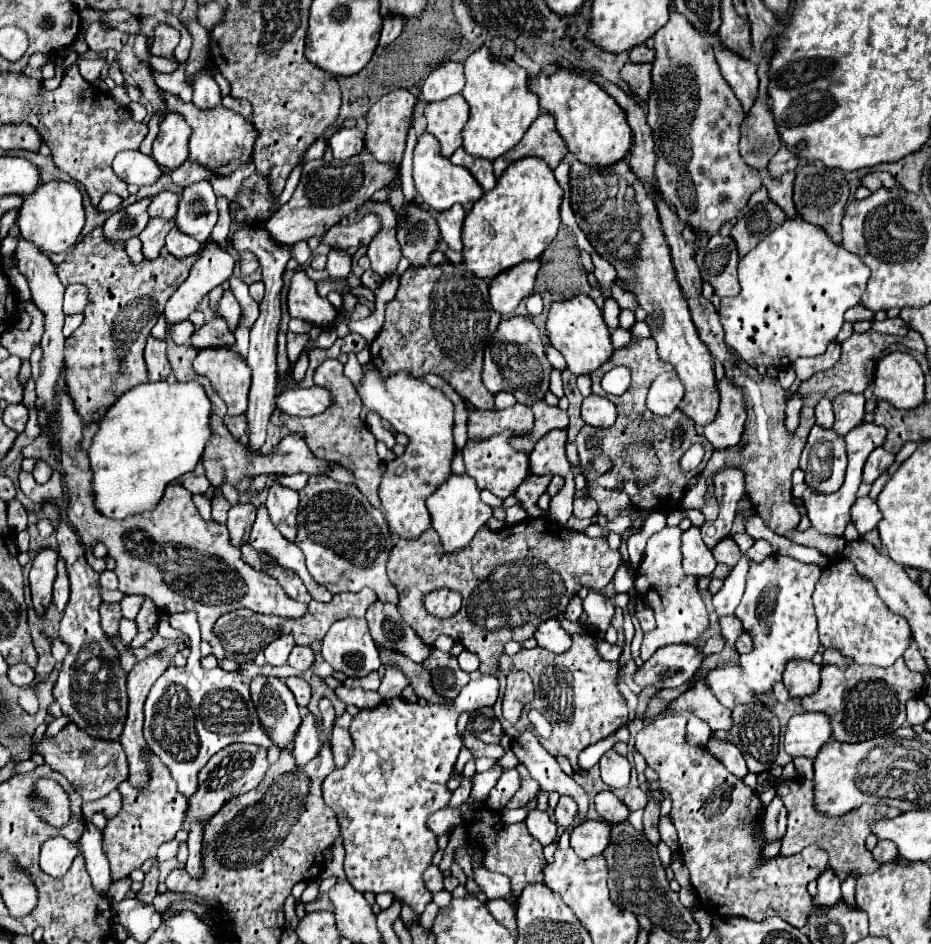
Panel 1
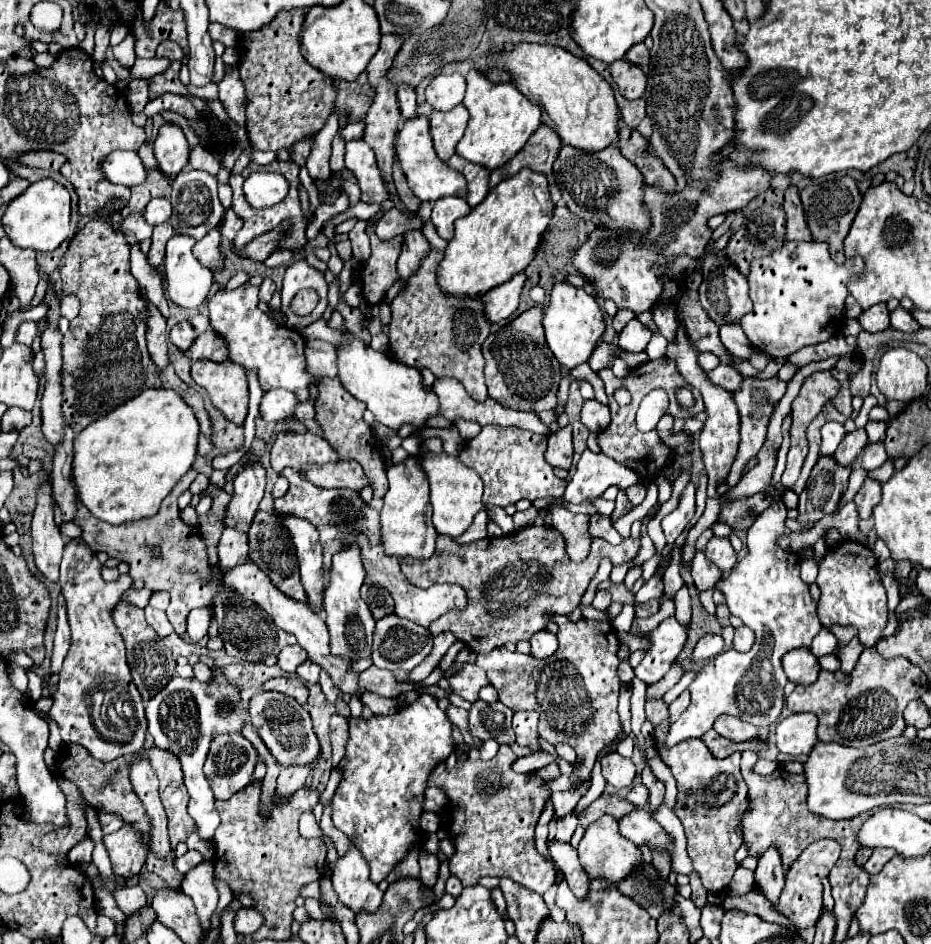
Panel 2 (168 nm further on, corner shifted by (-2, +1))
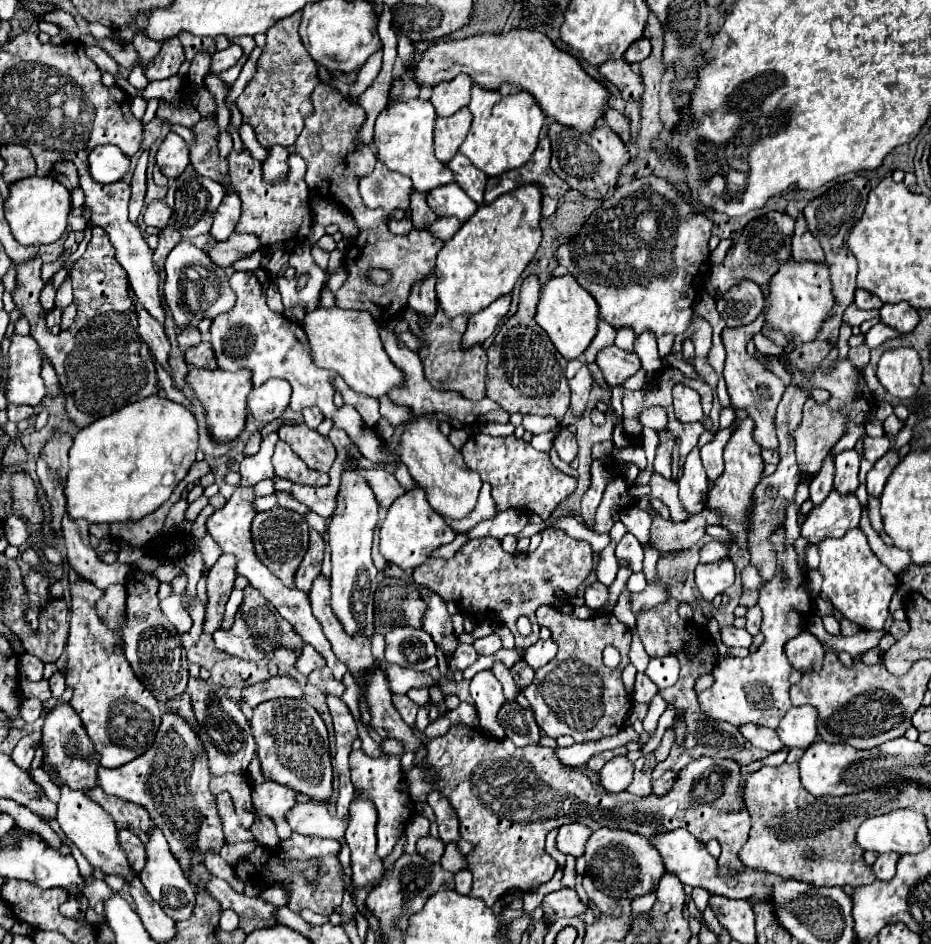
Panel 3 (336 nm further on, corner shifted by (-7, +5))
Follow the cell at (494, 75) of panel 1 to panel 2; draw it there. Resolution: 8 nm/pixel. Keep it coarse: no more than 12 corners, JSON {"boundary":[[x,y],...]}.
{"boundary":[[467,75],[457,155],[489,171],[541,125],[513,83]]}

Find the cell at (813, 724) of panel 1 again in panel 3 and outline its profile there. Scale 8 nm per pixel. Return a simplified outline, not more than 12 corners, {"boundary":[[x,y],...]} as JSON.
{"boundary":[[812,705],[792,707],[778,725],[786,747],[808,749],[818,737]]}

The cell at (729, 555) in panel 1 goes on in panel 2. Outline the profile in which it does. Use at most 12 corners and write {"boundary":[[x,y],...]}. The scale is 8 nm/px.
{"boundary":[[713,537],[705,555],[725,573],[731,571],[737,553],[727,537]]}

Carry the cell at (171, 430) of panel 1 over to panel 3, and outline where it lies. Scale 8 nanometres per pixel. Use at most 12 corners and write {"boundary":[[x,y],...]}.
{"boundary":[[152,395],[78,431],[88,523],[138,521],[186,477],[198,423]]}

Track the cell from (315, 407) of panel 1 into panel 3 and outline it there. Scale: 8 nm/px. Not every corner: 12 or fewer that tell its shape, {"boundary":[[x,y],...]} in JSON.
{"boundary":[[284,379],[254,387],[248,411],[270,423],[290,407],[292,387]]}

